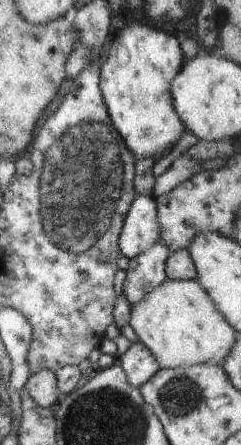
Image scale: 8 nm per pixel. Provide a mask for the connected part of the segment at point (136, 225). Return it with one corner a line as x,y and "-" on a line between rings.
137,193
124,220
118,242
120,252
131,260
159,241
160,226
155,198

